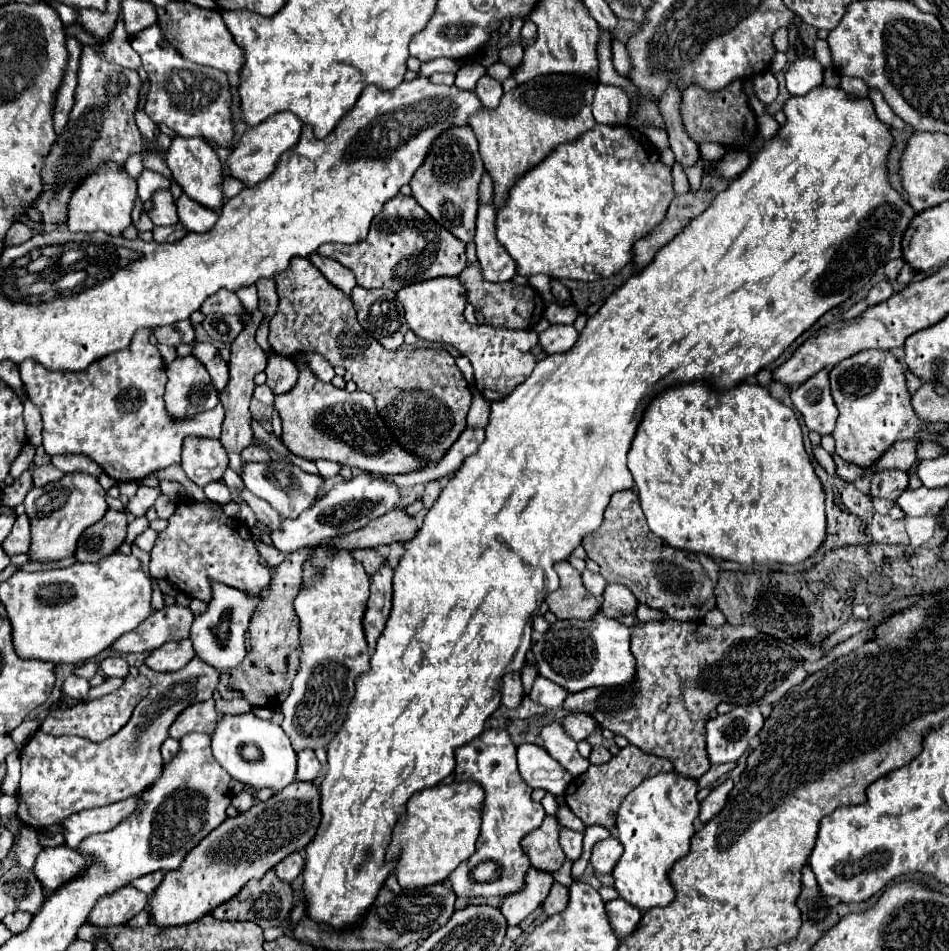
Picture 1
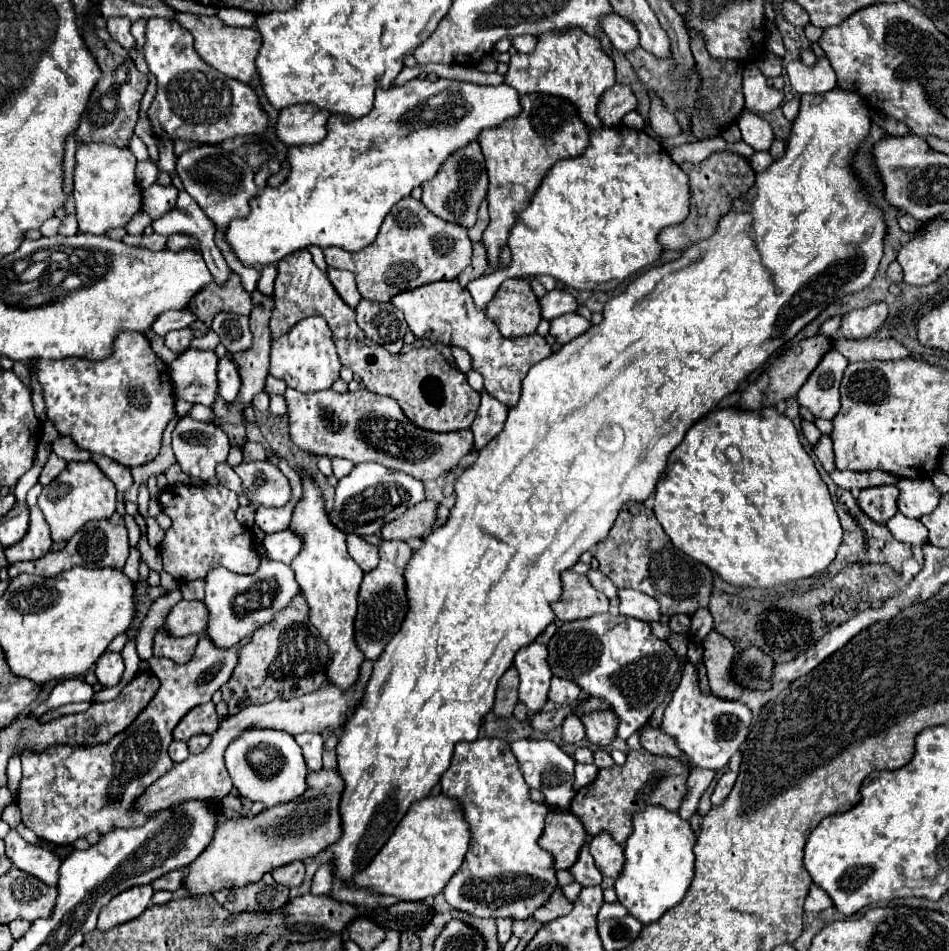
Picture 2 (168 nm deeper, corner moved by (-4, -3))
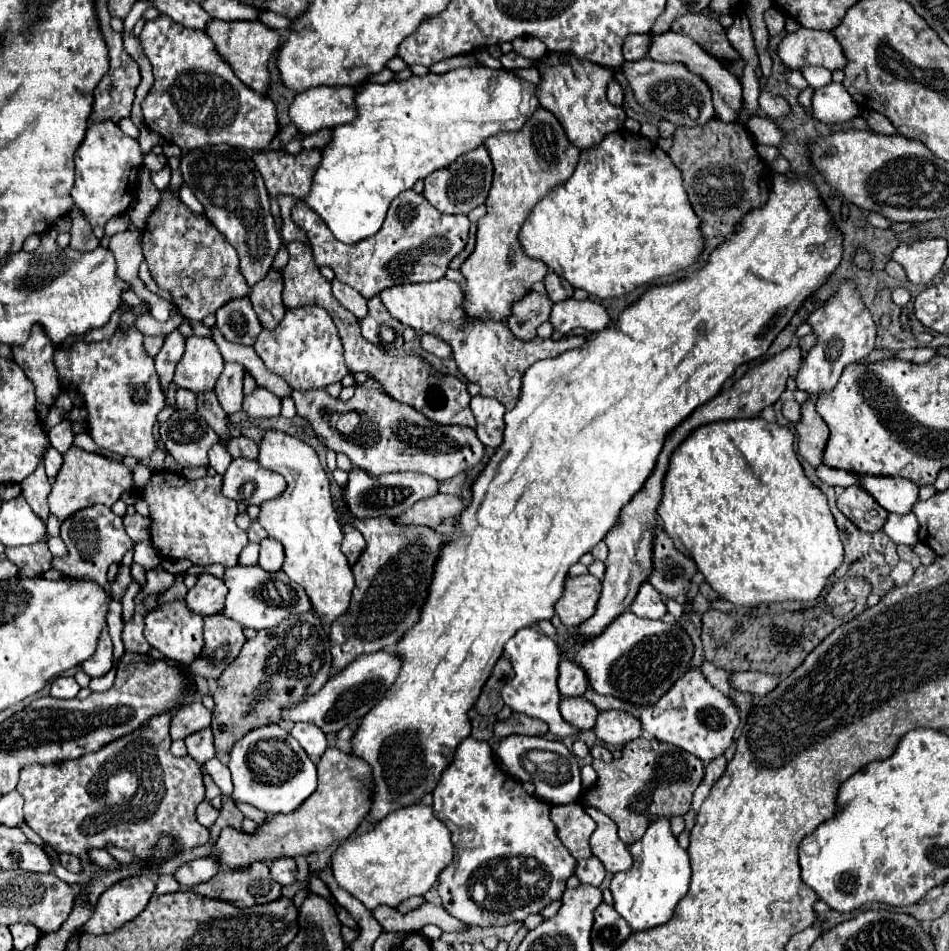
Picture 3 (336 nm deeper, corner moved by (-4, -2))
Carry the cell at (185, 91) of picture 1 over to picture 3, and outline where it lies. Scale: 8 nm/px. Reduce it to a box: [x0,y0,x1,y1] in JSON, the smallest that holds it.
[140,15,278,151]

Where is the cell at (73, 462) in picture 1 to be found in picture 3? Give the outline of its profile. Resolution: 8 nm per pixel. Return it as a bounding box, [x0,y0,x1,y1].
[48,421,74,453]

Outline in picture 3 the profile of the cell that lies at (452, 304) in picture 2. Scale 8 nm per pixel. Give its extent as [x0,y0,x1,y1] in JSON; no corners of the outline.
[380,279,572,411]

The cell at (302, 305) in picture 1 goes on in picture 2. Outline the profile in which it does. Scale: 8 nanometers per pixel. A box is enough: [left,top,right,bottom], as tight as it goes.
[270,250,480,432]

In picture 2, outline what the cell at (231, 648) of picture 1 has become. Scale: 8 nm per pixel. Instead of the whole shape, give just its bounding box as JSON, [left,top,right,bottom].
[206,560,298,648]

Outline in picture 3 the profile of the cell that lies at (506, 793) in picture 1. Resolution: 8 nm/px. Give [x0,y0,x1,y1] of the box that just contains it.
[432,737,576,927]

